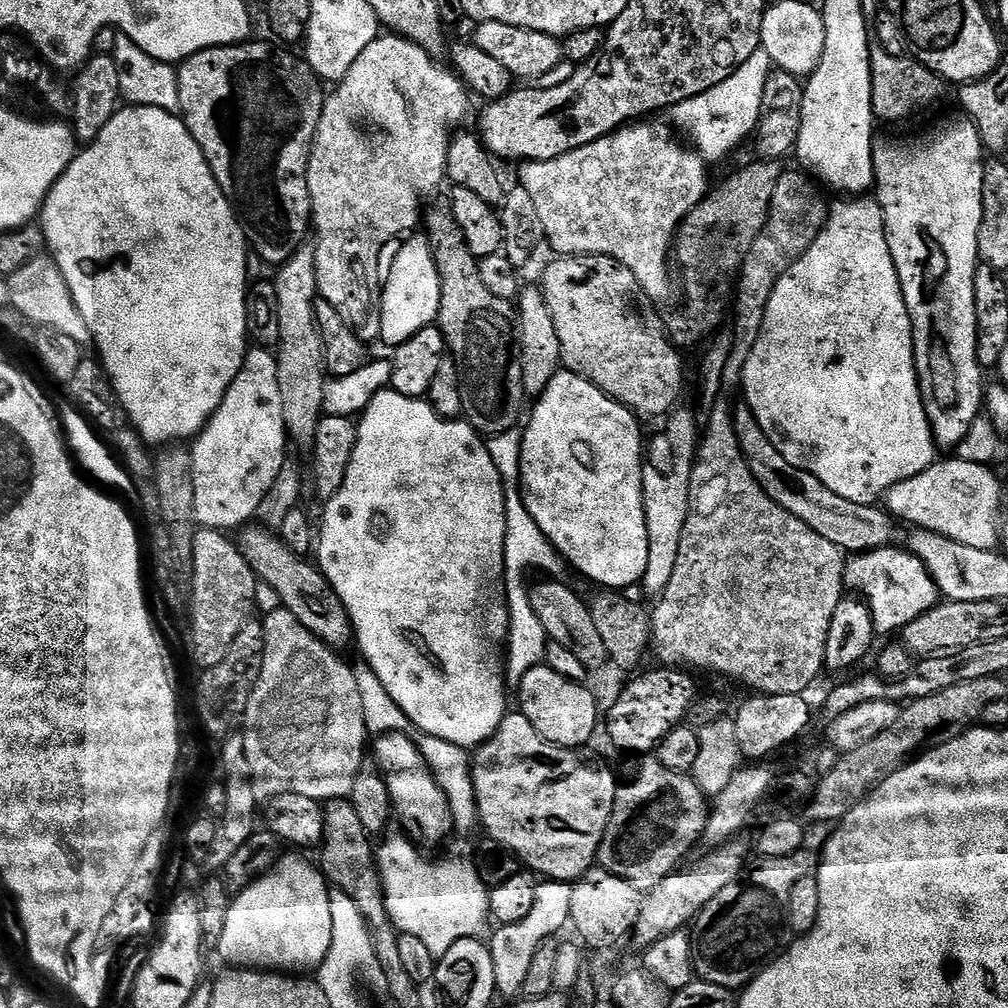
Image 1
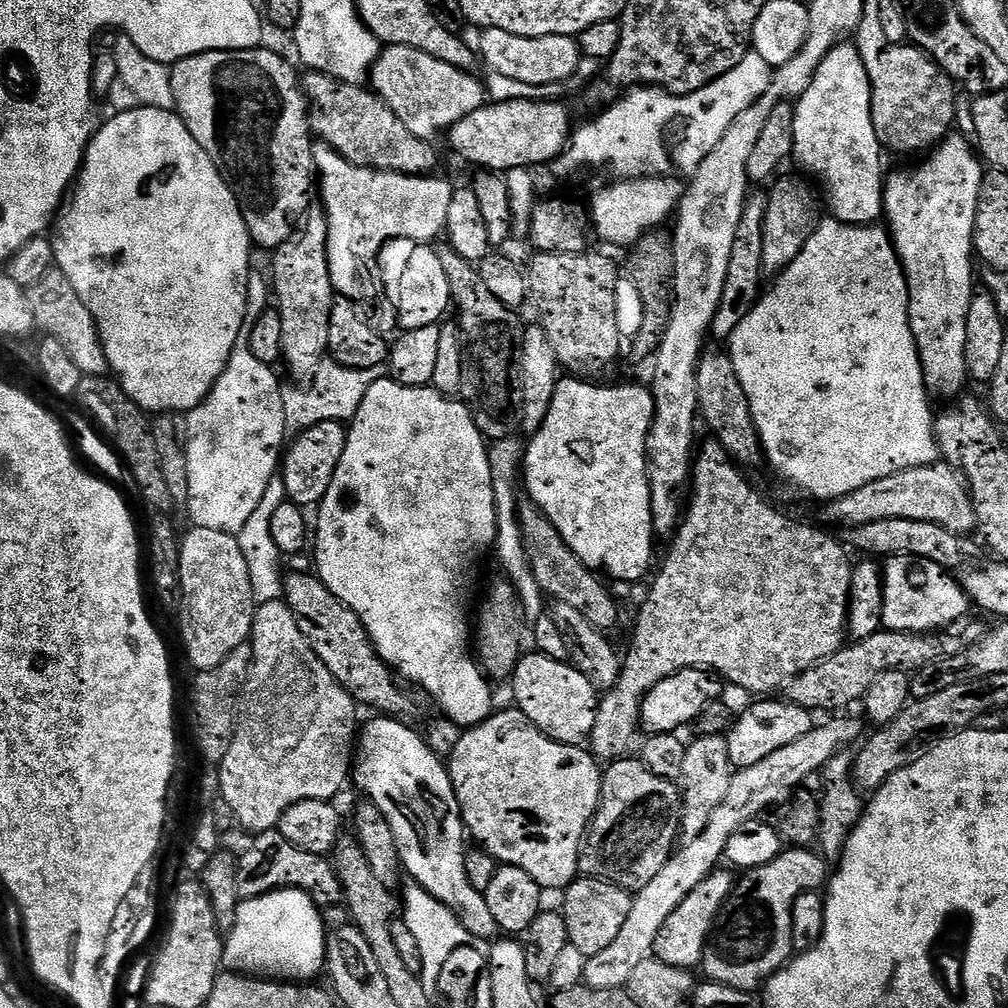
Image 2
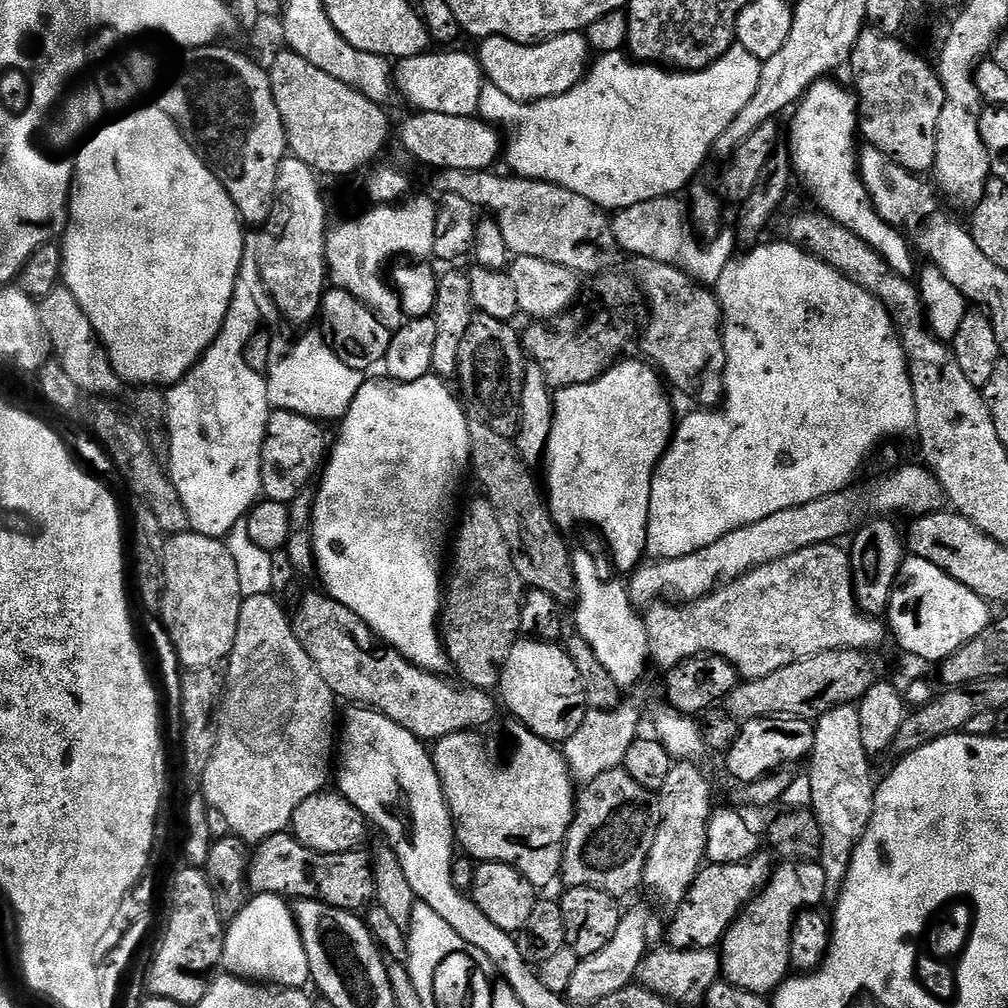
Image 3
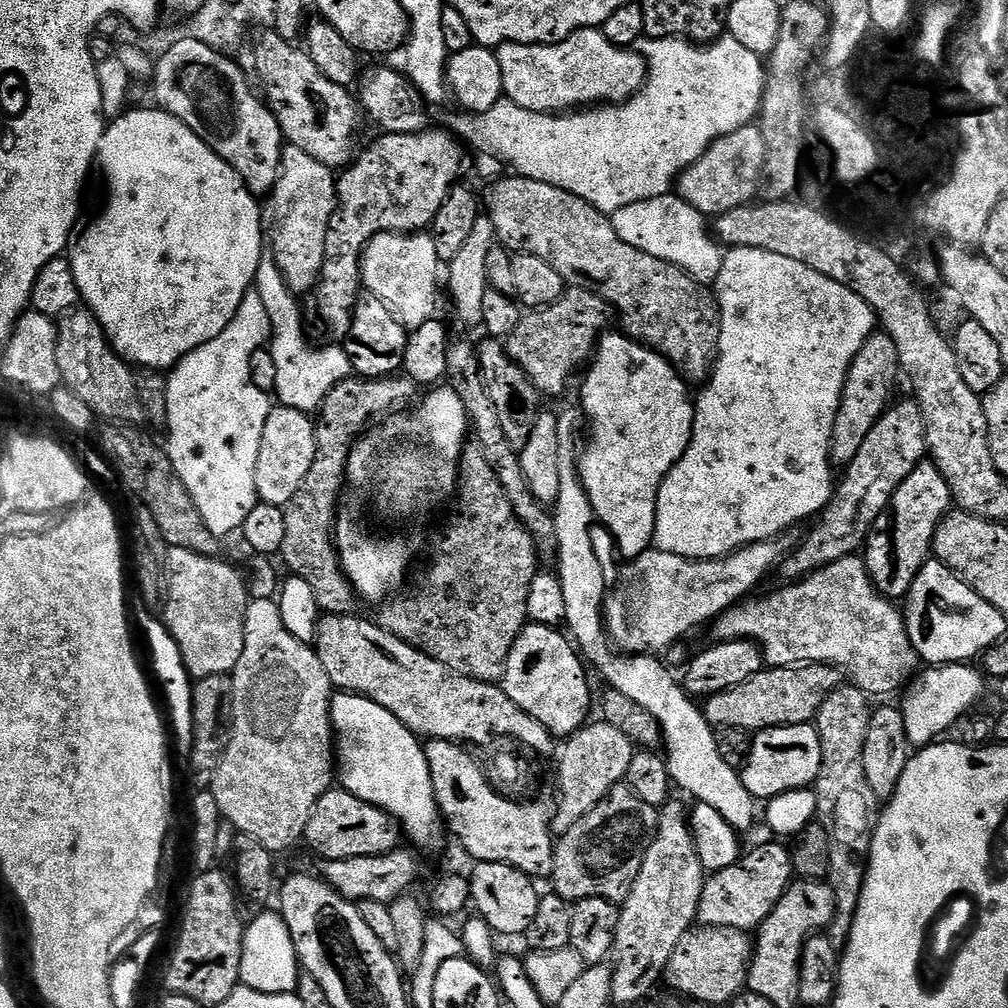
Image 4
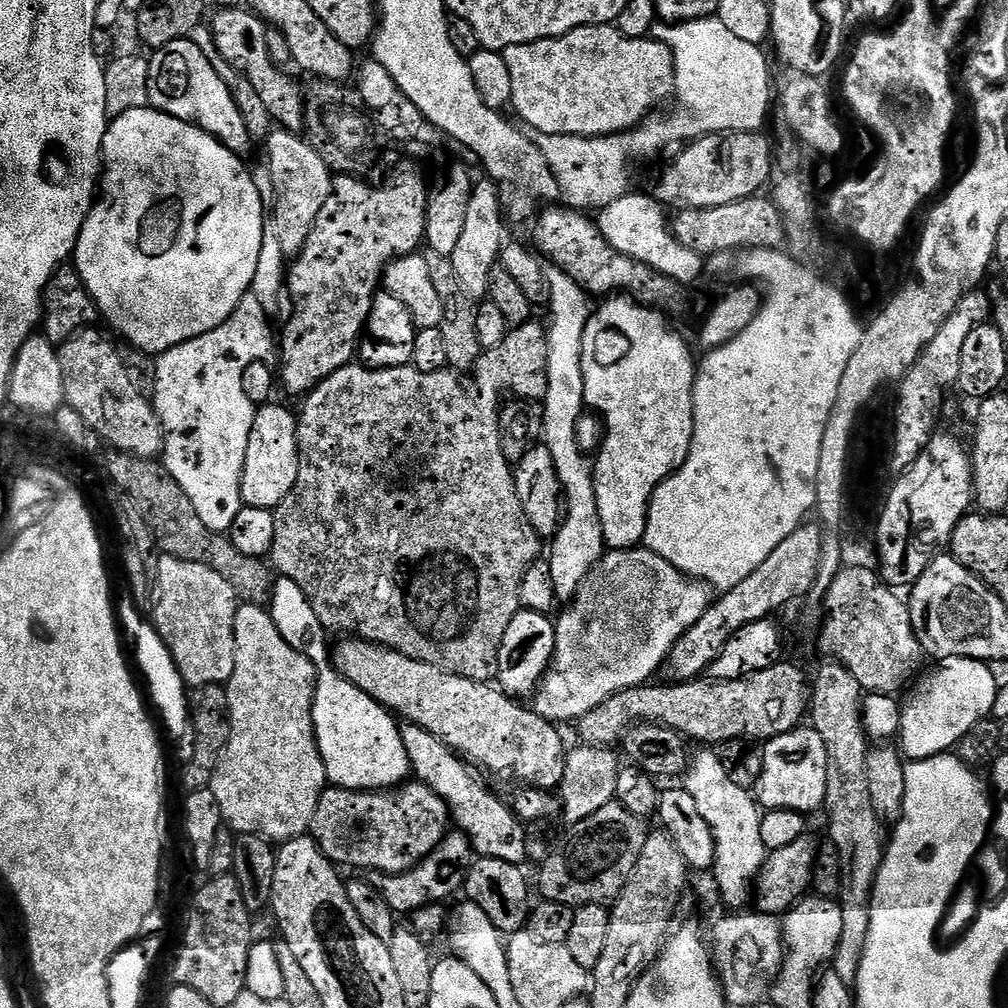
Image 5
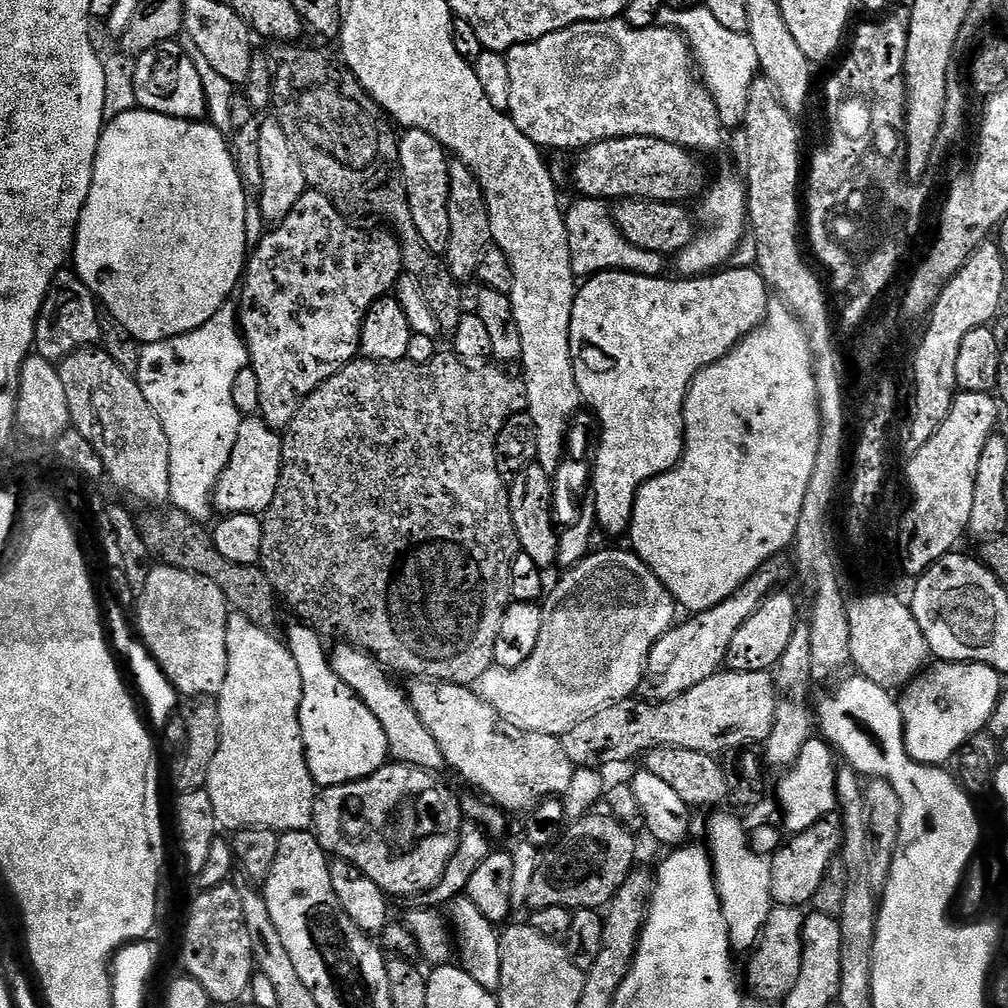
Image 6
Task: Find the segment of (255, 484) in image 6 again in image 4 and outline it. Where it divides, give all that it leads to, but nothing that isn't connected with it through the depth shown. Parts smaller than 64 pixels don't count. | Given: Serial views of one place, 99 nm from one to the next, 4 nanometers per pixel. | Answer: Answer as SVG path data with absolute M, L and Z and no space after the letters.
M283 406L273 407L272 413L266 418L266 428L262 430L262 447L258 450L258 470L254 474L256 495L265 504L287 506L298 494L298 486L306 482L306 474L310 474L310 466L314 466L314 454L318 450L316 426L313 417L307 412Z

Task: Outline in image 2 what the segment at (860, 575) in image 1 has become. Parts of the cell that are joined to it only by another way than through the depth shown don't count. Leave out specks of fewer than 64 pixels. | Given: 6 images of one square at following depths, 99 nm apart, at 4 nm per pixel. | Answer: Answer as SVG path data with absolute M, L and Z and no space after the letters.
M890 556L883 561L884 605L882 618L889 632L938 632L947 630L969 615L970 601L961 581L926 558Z

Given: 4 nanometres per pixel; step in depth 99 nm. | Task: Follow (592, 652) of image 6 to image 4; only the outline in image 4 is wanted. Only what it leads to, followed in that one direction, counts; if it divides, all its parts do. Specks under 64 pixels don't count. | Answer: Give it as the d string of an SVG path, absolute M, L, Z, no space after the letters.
M781 534L771 540L747 544L718 560L687 560L685 556L678 554L649 550L638 559L627 561L616 585L613 588L611 585L604 598L604 627L609 641L624 654L664 654L660 652L666 651L675 640L682 639L691 628L715 621L727 608L741 603L749 594L755 593L755 588L767 578L768 571L771 568L773 571L792 551L794 540L790 537L791 535Z

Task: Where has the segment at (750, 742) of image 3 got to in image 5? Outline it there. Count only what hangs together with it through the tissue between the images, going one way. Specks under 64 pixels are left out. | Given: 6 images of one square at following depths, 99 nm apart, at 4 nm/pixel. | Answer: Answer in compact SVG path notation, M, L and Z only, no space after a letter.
M801 726L792 731L774 736L763 745L764 761L758 767L756 786L754 795L764 810L786 809L788 811L810 814L814 811L823 809L824 799L826 798L826 774L828 773L828 759L826 758L826 742L822 742L822 734L811 726Z

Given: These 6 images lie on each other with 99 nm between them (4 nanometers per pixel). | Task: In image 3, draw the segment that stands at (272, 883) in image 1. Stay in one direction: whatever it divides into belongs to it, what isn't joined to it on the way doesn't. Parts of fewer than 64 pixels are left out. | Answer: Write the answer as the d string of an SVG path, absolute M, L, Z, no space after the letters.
M253 895L244 909L236 916L236 921L229 923L226 928L227 957L226 964L237 977L249 982L259 982L265 986L278 988L303 989L312 978L310 962L308 961L308 947L304 944L304 937L299 923L290 907L289 901L283 896Z

